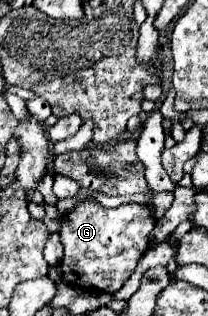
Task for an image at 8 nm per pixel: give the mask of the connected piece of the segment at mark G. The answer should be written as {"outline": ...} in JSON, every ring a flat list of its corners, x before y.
{"outline":[[93,200,79,202,69,214,61,218,61,244,65,256,61,262,63,280,77,288,101,290,115,294,123,282,133,274,139,258,147,252,149,234,155,228,153,210,149,204,121,204,117,208,103,208]]}

